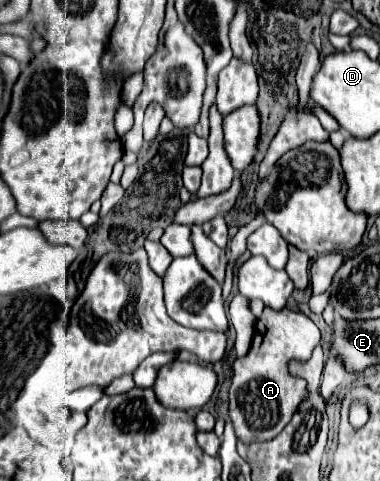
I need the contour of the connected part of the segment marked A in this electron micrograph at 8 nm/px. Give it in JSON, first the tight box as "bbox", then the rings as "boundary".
{"bbox":[229,308,319,444],"boundary":[[[271,308],[263,310],[263,314],[259,316],[259,320],[255,324],[255,336],[253,336],[251,350],[247,352],[247,356],[235,360],[233,386],[229,392],[229,414],[231,414],[237,438],[241,438],[247,444],[273,440],[289,424],[293,412],[297,410],[297,406],[301,402],[305,402],[305,396],[309,396],[309,394],[305,388],[305,380],[289,374],[287,362],[289,360],[307,360],[317,344],[319,344],[319,328],[305,314],[291,312],[289,308],[285,308],[281,312],[275,312]]]}

